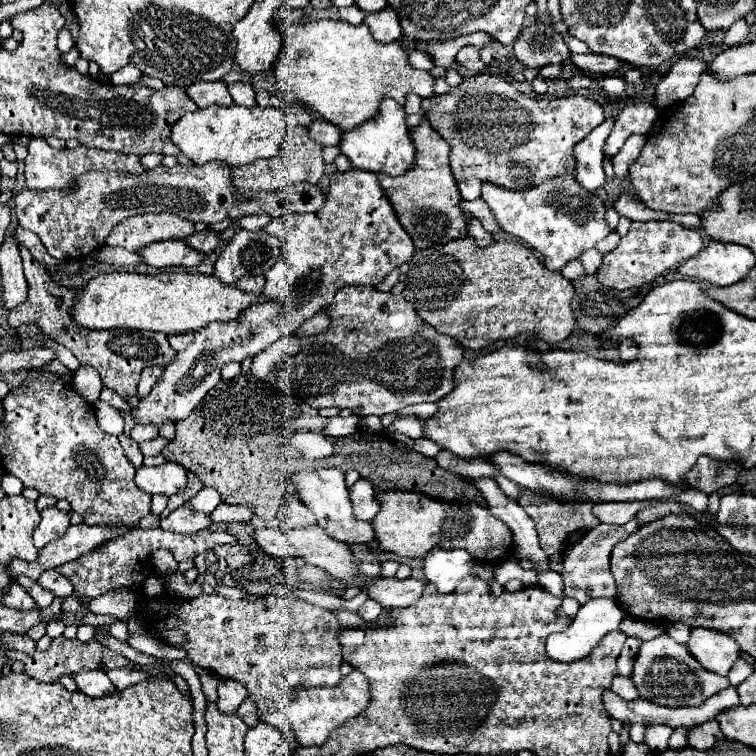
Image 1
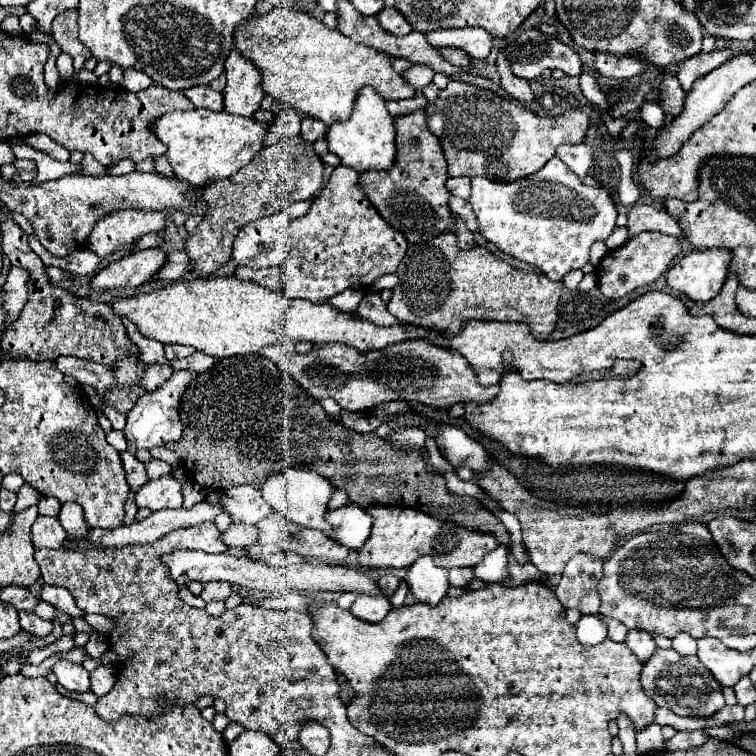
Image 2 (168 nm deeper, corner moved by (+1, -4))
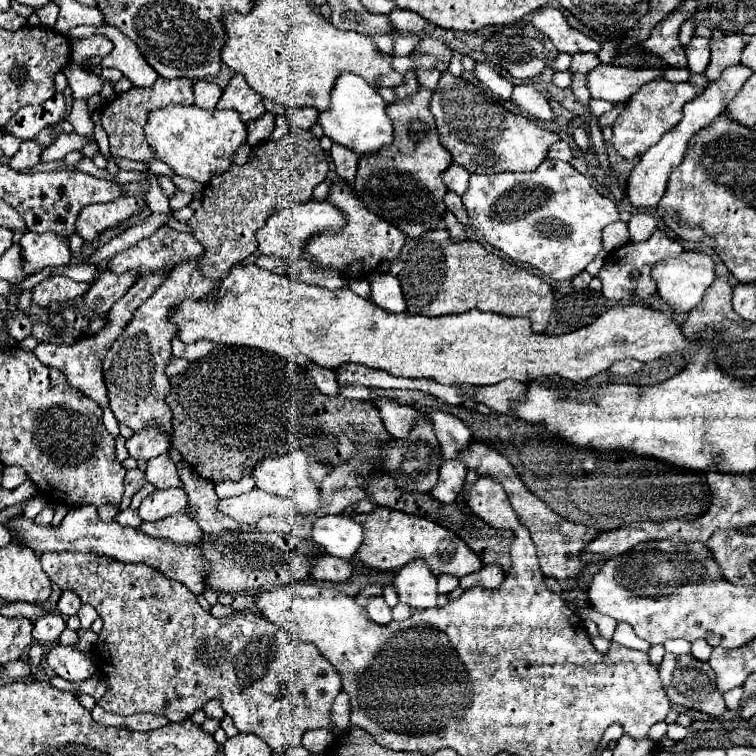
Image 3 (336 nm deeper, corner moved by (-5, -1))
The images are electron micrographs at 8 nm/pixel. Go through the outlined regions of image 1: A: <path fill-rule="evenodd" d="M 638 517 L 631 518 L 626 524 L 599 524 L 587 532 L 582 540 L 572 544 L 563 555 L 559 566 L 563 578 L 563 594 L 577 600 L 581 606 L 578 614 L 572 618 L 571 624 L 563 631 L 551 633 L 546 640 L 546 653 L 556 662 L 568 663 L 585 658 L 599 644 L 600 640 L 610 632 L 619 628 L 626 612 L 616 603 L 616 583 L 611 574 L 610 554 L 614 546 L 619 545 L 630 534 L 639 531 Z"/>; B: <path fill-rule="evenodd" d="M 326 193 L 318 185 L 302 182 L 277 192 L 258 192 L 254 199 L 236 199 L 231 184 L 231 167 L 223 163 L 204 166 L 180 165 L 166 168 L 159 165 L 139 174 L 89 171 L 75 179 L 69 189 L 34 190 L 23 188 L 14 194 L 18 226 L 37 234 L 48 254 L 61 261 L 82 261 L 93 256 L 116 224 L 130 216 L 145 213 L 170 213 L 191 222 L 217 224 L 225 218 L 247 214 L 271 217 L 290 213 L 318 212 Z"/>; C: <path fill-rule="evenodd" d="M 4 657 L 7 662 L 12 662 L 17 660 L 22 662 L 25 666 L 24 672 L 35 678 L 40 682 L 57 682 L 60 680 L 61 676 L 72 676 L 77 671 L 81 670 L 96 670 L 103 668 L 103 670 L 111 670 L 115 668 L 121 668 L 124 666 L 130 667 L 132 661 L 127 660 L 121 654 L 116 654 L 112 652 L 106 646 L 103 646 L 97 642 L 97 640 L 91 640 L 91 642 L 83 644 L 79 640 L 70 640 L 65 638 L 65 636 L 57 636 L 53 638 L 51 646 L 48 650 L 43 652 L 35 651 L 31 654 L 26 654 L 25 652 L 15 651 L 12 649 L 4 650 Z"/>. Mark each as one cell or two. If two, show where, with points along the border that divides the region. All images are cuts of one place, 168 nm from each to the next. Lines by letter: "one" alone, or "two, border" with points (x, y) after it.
A: two, border (614, 599), (612, 597), (593, 598), (581, 605)
B: one
C: one

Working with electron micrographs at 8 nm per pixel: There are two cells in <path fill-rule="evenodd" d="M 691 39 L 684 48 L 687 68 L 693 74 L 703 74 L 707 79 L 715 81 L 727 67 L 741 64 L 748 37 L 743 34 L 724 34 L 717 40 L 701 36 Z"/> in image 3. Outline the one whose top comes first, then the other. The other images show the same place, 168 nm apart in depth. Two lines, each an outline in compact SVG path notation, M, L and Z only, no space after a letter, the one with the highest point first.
M724 34L721 39L711 40L711 57L703 76L715 81L721 77L721 73L727 67L741 64L741 56L747 40L748 37L743 34Z
M693 36L691 39L684 48L687 57L687 68L693 74L703 74L710 61L710 42L712 39L701 36Z

